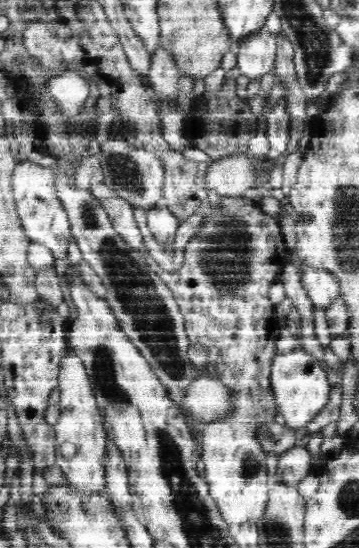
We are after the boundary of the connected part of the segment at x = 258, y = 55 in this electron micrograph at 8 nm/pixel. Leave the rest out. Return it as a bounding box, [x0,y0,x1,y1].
[236,27,276,83]

